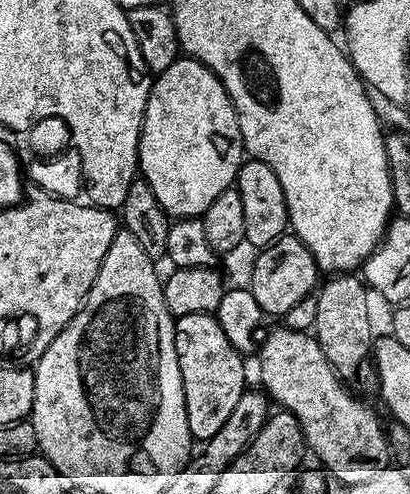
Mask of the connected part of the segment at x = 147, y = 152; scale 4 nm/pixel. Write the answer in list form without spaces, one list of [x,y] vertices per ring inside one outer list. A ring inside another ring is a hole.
[[[179,56],[162,74],[153,78],[153,86],[149,89],[137,149],[140,177],[151,188],[151,192],[155,192],[155,200],[159,200],[170,219],[201,218],[205,210],[211,208],[215,196],[236,183],[242,161],[241,129],[237,110],[233,107],[228,92],[199,59]]]

